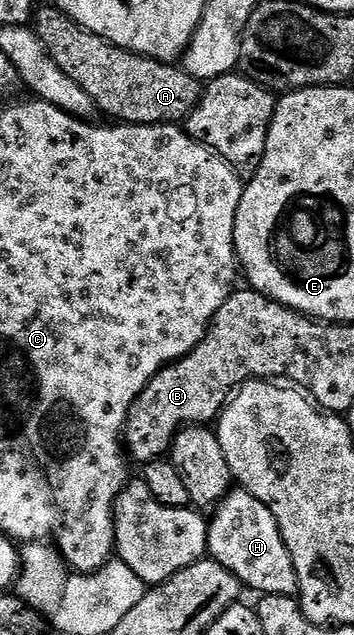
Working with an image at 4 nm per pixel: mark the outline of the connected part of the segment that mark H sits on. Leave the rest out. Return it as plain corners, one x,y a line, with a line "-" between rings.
242,487
232,488
215,506
213,516
207,526
207,552
210,560
221,563
221,567
230,571
246,588
248,585
249,588
256,589
256,594
272,593
286,597
295,597
298,594
299,580
293,567
293,559
289,555
289,547
285,547
285,539
281,535
281,527
277,527
277,519
273,519
273,511
269,511
269,507
261,503
261,499

